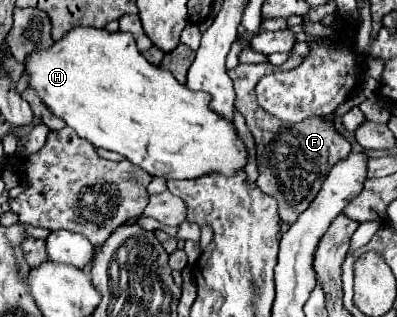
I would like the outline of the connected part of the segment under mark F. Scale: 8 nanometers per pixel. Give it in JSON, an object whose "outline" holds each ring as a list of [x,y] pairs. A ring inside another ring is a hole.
{"outline":[[[291,53],[288,60],[279,67],[270,64],[239,64],[238,68],[228,71],[228,75],[234,82],[236,102],[234,106],[244,114],[246,126],[250,128],[254,140],[256,140],[256,160],[258,160],[258,180],[256,186],[262,188],[264,194],[276,198],[280,218],[288,224],[294,224],[296,218],[312,204],[316,194],[320,192],[320,186],[330,172],[330,168],[346,158],[346,152],[350,152],[350,142],[334,128],[332,122],[324,118],[306,118],[298,124],[288,124],[288,130],[280,130],[286,126],[276,116],[266,114],[266,110],[258,108],[254,86],[258,80],[266,74],[274,71],[289,71],[296,68],[303,60],[303,57]],[[274,67],[274,68],[272,68]]]}

